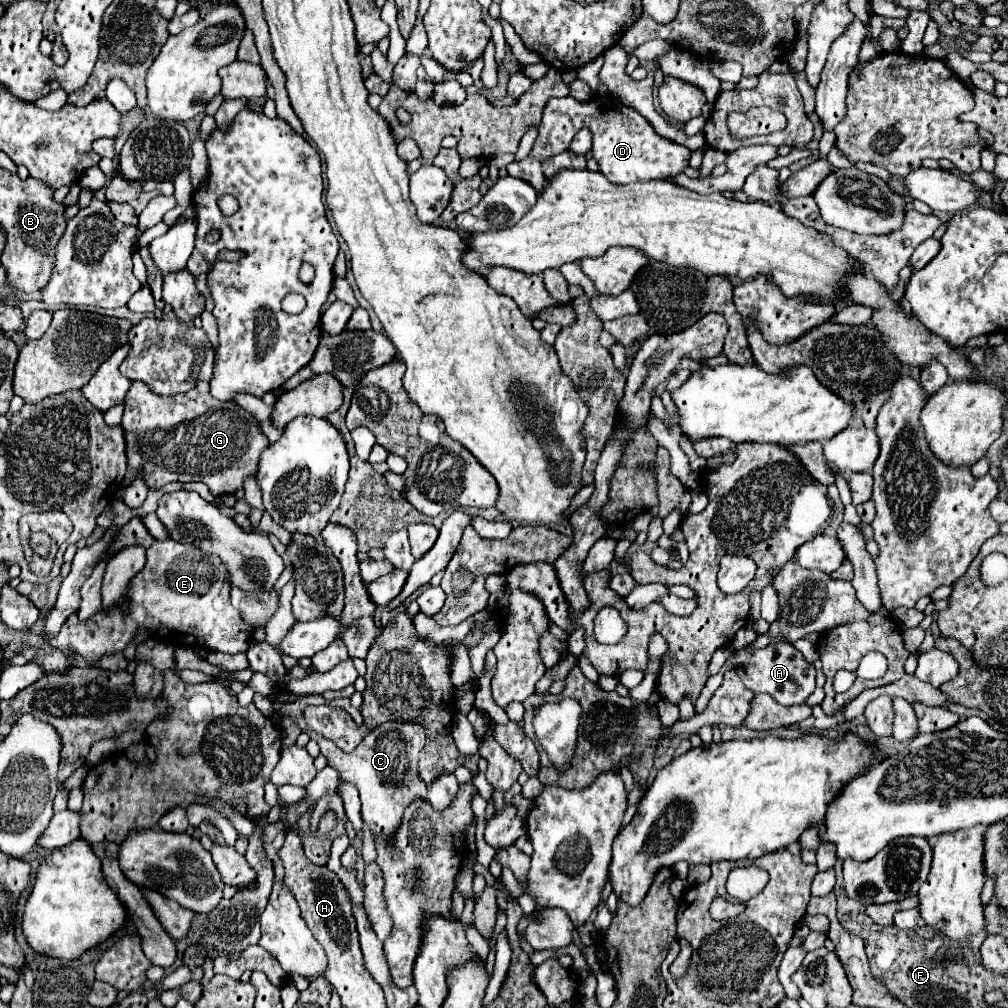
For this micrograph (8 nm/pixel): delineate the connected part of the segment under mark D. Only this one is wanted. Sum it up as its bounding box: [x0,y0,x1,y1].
[530,96,688,184]

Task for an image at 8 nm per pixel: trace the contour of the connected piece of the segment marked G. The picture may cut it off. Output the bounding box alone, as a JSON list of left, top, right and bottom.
[122,382,268,496]

